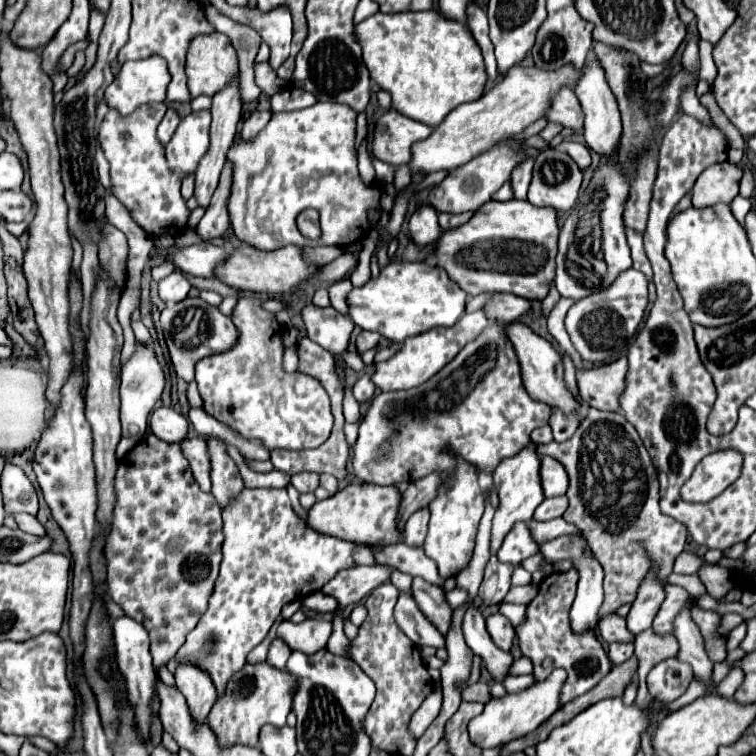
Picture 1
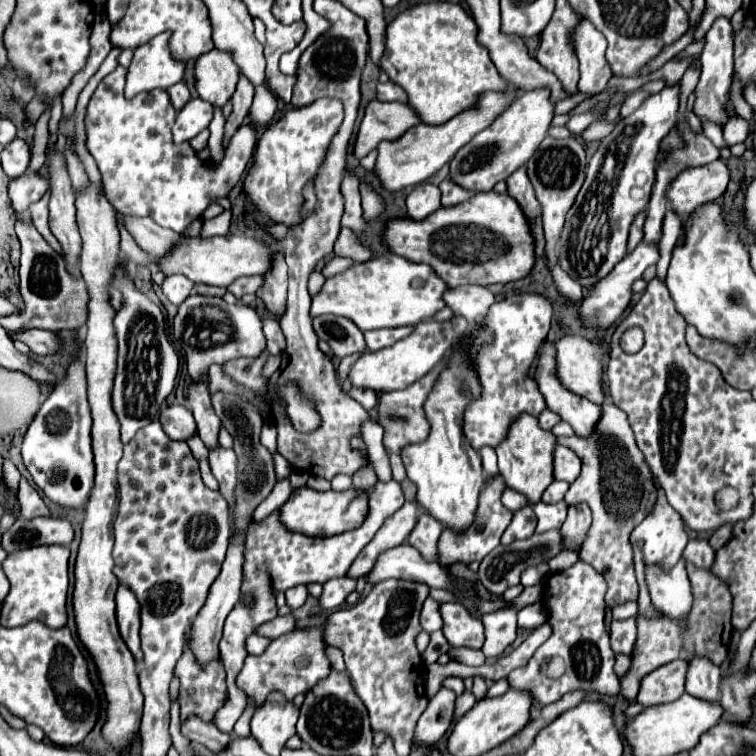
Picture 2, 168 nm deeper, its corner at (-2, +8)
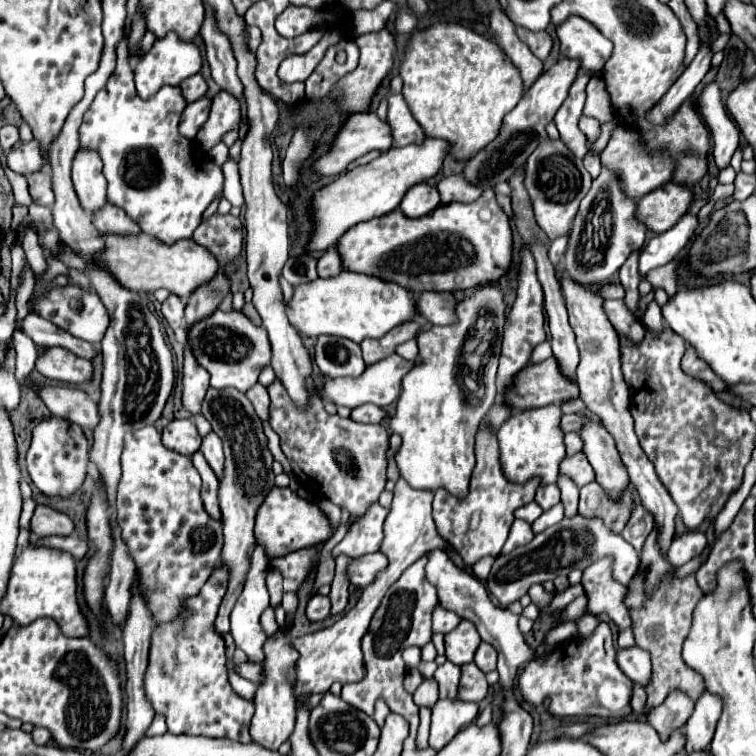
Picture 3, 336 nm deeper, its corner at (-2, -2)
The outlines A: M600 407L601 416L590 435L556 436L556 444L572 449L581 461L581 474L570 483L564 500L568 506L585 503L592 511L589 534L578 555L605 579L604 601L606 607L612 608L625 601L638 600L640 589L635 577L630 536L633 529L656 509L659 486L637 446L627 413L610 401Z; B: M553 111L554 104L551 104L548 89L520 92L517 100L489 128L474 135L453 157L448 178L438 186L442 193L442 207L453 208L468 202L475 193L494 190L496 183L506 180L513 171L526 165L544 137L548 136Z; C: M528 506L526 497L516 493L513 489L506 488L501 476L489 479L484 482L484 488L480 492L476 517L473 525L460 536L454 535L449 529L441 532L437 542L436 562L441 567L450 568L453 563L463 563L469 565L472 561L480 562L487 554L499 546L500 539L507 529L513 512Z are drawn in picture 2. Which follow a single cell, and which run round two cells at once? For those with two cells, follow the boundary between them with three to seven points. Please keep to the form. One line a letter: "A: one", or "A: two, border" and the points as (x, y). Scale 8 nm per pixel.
A: one
B: two, border (447, 179), (461, 187), (474, 193)
C: two, border (505, 487), (499, 499), (512, 512)

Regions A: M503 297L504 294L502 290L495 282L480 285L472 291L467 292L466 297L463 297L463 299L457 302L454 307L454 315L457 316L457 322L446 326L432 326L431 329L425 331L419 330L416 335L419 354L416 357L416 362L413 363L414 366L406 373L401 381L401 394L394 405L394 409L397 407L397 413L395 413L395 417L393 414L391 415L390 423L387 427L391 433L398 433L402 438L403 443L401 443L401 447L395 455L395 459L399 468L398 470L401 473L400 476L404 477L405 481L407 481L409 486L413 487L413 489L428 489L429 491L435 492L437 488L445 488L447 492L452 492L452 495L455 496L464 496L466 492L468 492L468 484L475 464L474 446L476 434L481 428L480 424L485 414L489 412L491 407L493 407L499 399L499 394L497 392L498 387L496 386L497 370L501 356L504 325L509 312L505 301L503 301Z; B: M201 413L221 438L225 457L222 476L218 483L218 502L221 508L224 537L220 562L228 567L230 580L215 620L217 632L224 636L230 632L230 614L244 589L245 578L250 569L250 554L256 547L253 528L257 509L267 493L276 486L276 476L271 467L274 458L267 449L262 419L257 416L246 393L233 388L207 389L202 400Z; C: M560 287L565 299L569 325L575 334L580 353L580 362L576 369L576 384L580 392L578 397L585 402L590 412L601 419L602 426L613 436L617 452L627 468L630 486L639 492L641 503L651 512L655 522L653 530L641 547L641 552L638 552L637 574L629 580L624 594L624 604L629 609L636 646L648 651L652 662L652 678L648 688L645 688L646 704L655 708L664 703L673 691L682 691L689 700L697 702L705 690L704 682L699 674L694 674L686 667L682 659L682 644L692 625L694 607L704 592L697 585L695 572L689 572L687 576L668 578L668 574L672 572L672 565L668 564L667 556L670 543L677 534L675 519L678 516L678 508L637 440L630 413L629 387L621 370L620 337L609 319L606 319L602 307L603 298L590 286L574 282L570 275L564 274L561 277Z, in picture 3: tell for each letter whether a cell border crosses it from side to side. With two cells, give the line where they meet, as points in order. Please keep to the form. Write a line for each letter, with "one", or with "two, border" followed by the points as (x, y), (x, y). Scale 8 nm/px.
A: one
B: one
C: two, border (656, 523), (657, 541), (661, 552), (666, 557)

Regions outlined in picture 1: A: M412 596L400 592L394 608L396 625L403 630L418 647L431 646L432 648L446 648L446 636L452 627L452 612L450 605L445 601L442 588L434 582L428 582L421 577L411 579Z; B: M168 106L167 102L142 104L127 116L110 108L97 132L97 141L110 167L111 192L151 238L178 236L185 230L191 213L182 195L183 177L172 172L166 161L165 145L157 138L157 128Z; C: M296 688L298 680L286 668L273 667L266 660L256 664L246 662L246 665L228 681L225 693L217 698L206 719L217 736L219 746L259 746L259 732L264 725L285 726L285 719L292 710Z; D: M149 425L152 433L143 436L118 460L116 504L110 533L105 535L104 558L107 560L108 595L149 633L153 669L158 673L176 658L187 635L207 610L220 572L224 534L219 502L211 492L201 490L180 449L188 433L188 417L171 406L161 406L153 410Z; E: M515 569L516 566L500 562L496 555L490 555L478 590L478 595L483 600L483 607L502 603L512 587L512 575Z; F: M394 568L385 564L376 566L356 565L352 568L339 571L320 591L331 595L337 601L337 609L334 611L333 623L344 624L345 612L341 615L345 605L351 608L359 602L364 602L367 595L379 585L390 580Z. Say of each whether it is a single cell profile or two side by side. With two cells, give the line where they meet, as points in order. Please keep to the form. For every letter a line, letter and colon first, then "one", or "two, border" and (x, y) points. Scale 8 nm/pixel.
A: two, border (412, 596), (422, 614), (445, 636)
B: one
C: one
D: two, border (152, 433), (166, 442), (176, 442), (179, 444)
E: one
F: one

